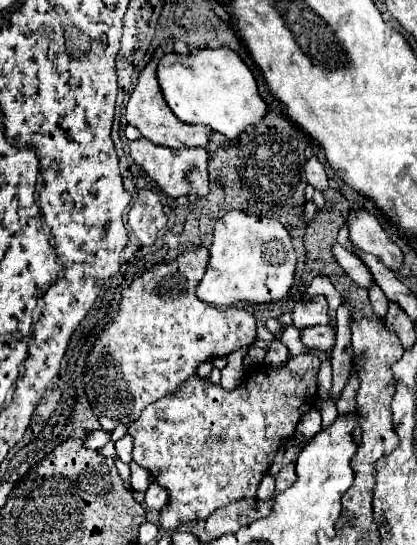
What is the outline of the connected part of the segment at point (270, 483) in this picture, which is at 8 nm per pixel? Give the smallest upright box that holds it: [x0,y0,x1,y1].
[256,473,276,501]

